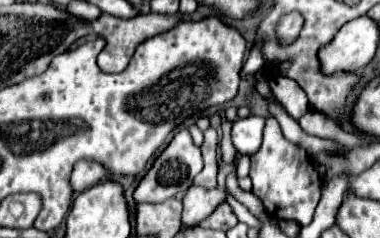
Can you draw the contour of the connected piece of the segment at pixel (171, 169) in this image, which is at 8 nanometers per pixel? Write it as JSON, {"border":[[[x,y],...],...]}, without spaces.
{"border":[[[186,128],[178,130],[172,138],[172,142],[160,152],[160,156],[154,160],[154,164],[150,166],[150,170],[144,174],[144,178],[140,180],[138,188],[134,190],[134,200],[136,202],[164,202],[172,196],[176,196],[178,192],[184,192],[192,186],[194,176],[202,170],[202,154],[200,148],[192,142],[192,136]]]}

